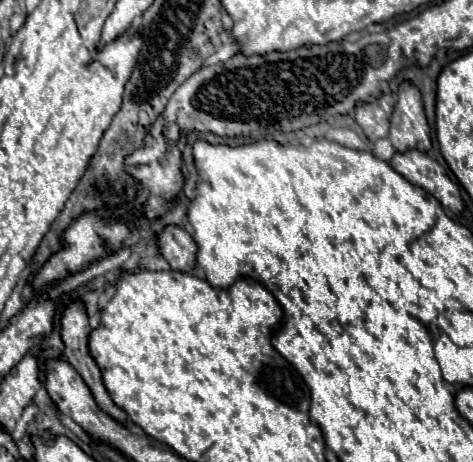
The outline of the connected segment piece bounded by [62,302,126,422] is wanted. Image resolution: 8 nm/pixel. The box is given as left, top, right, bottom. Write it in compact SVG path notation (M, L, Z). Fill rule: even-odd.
M74 302L70 304L64 314L62 314L62 340L64 340L64 356L66 360L76 368L76 372L84 378L88 388L92 390L98 406L110 414L114 420L124 422L126 412L120 410L112 398L108 396L104 382L102 382L102 372L96 366L94 358L90 356L88 350L88 336L90 336L90 326L88 326L88 316L82 308L82 304Z

